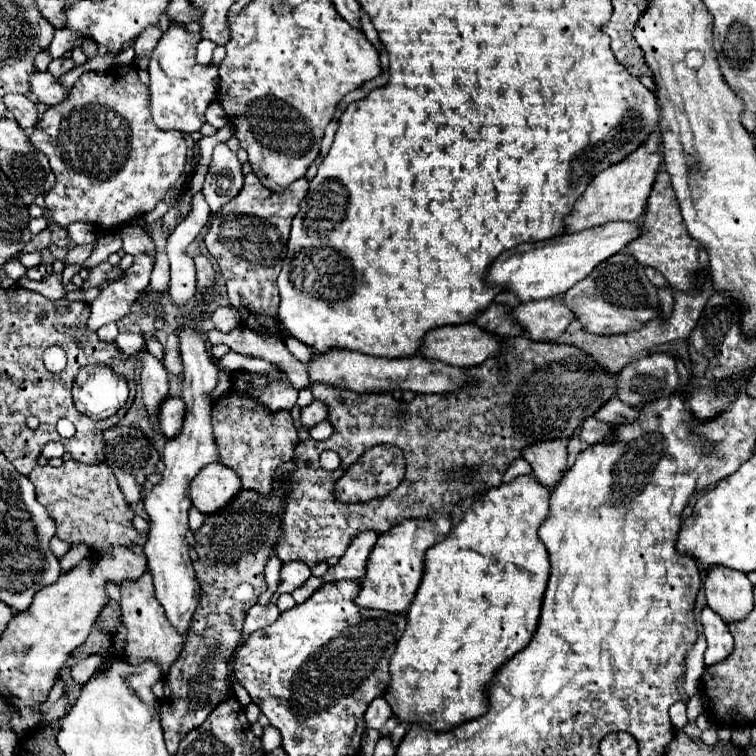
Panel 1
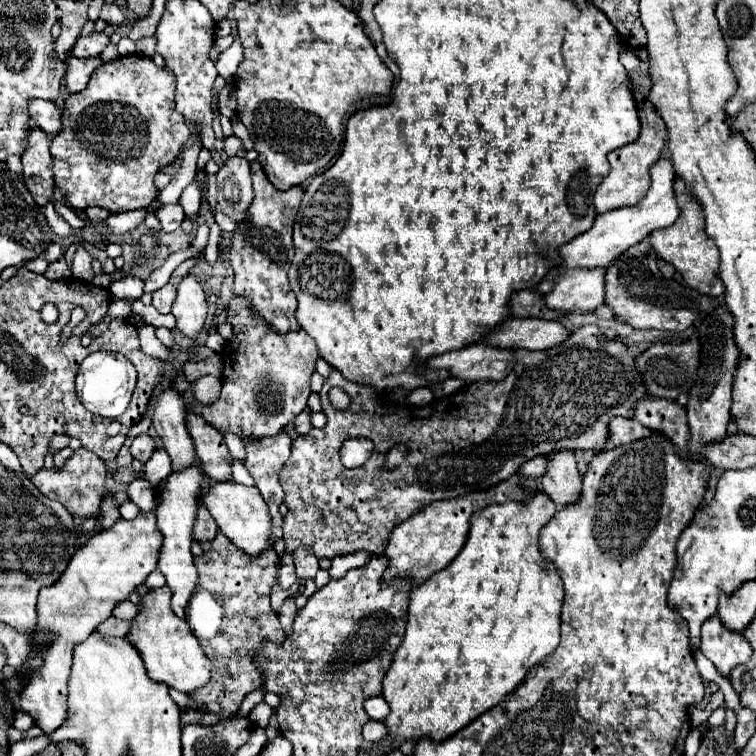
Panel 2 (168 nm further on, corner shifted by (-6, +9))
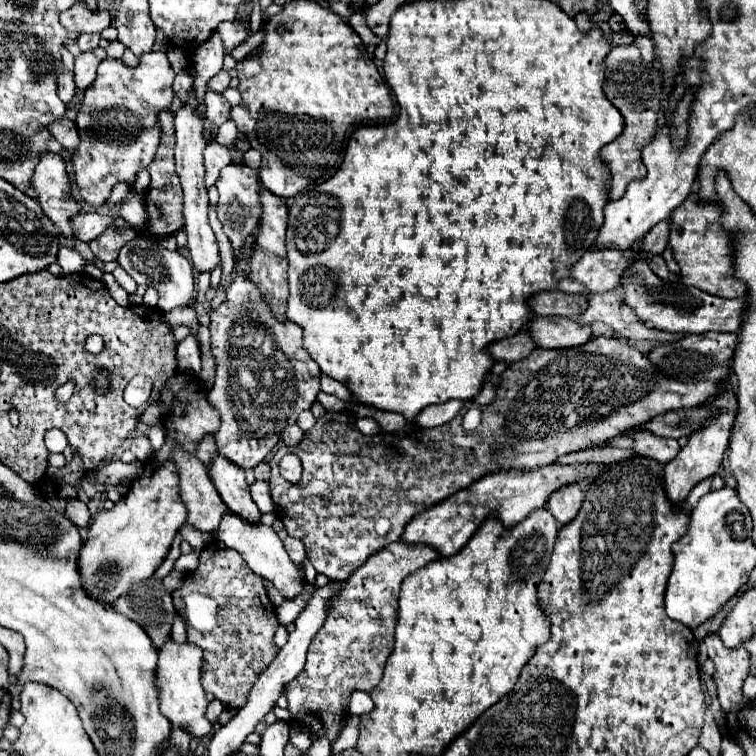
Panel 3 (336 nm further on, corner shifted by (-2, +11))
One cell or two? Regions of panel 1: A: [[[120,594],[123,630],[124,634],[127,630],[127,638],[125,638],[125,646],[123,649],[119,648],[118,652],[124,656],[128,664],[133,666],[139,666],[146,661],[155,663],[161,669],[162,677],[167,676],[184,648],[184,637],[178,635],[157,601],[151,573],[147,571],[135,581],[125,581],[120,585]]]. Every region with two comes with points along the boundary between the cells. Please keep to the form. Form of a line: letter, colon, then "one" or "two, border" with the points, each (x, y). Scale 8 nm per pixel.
A: one

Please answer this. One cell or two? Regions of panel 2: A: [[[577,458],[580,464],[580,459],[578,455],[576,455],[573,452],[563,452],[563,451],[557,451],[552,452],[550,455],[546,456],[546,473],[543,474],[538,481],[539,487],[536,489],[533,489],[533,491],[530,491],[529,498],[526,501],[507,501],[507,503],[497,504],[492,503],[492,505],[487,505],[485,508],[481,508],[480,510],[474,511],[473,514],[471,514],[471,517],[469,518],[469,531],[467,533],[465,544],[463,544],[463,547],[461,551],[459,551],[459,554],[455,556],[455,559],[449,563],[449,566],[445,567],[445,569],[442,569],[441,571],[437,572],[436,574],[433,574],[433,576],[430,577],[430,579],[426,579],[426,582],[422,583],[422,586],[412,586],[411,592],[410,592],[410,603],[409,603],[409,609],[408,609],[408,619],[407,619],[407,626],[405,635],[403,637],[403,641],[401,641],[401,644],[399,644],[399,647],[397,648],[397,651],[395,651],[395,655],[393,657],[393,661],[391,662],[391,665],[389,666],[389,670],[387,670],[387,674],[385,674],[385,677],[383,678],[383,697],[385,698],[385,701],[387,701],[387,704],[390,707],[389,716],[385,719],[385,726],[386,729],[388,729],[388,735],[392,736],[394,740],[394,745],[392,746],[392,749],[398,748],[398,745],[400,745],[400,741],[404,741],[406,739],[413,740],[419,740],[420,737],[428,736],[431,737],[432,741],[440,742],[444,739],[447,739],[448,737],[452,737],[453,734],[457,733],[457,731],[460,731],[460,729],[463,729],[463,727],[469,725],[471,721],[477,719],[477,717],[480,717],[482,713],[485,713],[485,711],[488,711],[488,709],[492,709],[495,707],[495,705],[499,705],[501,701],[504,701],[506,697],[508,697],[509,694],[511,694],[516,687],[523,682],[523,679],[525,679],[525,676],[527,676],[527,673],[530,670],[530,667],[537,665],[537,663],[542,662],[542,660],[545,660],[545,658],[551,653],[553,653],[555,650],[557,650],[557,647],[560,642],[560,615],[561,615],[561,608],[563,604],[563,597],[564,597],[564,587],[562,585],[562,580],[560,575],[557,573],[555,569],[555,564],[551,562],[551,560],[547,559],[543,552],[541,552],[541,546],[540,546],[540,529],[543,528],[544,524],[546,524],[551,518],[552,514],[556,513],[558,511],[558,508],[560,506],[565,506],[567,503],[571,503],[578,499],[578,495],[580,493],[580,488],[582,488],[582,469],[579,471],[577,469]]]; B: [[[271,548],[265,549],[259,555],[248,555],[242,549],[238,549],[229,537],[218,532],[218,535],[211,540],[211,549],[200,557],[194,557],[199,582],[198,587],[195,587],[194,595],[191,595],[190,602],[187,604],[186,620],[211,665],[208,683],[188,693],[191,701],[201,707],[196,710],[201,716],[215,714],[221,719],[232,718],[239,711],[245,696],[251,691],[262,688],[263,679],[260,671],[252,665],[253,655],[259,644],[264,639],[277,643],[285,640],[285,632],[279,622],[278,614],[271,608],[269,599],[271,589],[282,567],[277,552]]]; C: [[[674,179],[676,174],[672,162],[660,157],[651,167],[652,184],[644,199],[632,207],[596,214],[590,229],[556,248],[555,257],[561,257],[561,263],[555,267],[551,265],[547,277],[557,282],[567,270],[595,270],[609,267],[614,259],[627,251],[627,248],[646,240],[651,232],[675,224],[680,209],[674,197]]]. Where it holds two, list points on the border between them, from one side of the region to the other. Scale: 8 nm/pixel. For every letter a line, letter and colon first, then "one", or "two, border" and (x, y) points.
A: two, border (539, 486), (549, 497), (559, 506)
B: one
C: one

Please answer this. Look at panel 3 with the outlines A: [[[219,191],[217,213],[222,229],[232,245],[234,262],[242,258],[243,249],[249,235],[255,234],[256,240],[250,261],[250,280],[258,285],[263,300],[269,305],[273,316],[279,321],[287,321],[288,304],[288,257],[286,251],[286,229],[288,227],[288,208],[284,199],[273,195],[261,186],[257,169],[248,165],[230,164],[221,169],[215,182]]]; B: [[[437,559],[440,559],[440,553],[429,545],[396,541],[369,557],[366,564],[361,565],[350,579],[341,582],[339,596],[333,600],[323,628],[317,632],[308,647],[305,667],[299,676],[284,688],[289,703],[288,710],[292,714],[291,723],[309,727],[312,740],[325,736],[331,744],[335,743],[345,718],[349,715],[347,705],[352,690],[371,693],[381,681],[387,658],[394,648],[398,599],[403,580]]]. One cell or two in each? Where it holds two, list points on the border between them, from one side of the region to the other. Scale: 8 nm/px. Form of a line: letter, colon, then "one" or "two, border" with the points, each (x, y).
A: two, border (260, 185), (261, 216), (256, 233)
B: one

